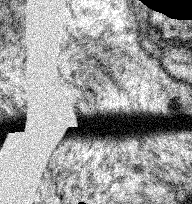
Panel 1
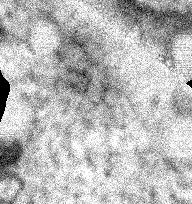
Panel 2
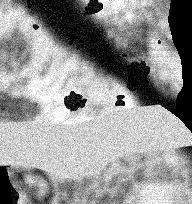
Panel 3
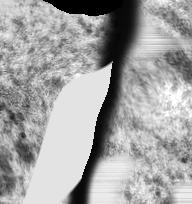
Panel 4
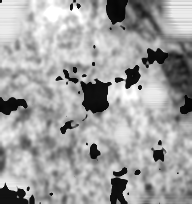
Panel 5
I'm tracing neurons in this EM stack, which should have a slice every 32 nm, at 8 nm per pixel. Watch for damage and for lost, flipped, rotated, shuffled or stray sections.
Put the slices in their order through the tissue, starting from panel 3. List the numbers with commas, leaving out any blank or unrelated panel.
3, 2, 5, 4, 1

